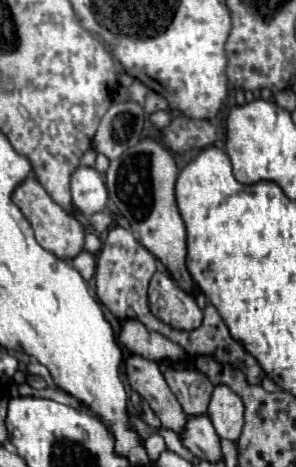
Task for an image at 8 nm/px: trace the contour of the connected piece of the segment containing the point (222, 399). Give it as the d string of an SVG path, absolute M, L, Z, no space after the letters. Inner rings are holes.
M216 385L212 401L208 405L208 417L222 439L238 441L244 427L244 405L242 399L232 393L226 385Z

